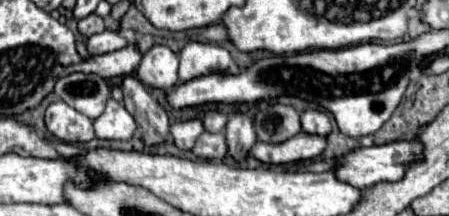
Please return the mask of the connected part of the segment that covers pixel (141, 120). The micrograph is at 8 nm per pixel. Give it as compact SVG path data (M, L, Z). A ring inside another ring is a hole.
M126 75L122 81L122 93L124 105L134 117L144 145L152 147L164 143L168 137L168 115L148 93L144 83L138 81L134 75Z

